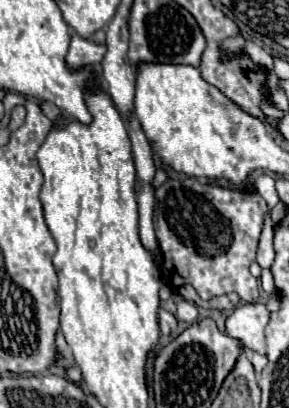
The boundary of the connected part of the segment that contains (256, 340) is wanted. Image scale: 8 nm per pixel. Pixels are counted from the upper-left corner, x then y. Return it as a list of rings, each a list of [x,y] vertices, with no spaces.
[[[260,302],[240,304],[226,318],[226,334],[236,338],[244,348],[266,354],[264,328],[268,324],[268,318],[270,318],[270,312]]]

